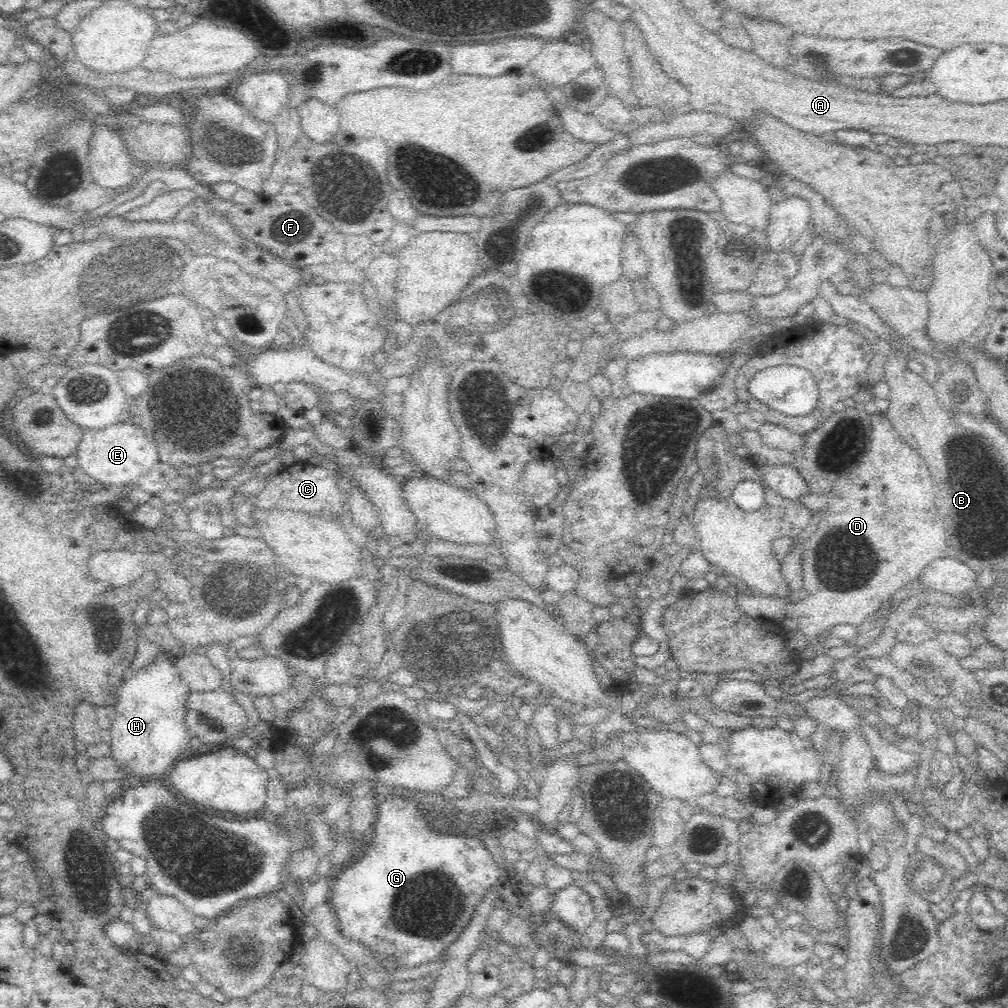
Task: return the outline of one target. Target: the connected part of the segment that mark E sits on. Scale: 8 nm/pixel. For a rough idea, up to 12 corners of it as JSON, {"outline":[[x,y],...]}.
{"outline":[[142,428],[86,430],[84,474],[120,491],[158,464]]}

